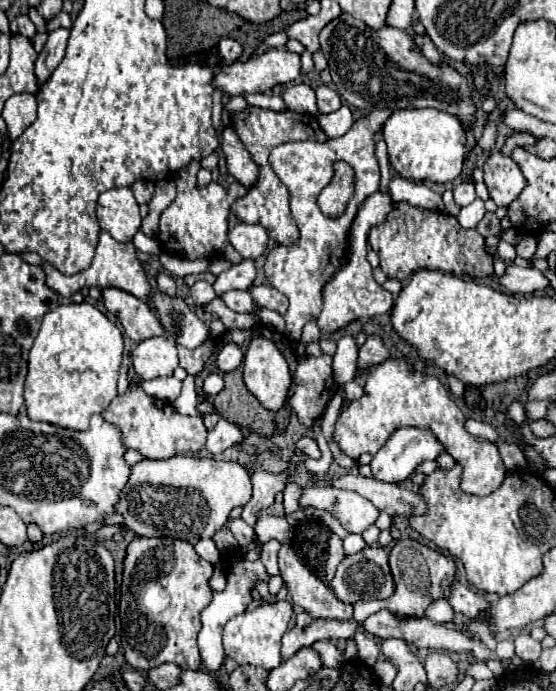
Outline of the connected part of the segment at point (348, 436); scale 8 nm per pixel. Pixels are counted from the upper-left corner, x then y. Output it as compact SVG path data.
M387 359L367 371L365 395L357 401L351 401L351 407L347 407L347 411L341 411L339 419L335 421L333 441L347 457L359 459L361 453L375 455L375 451L383 447L387 435L391 435L395 427L427 427L447 447L447 453L459 465L463 465L463 491L471 495L489 495L503 483L509 471L505 469L497 447L487 439L471 437L465 431L463 423L463 413L457 409L447 389L435 377L417 373L405 359Z

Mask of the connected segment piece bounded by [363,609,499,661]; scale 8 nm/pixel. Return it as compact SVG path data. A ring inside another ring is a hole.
M381 609L373 615L369 615L363 621L363 629L365 633L379 637L379 639L389 639L389 637L397 637L403 639L407 645L415 645L415 647L423 647L423 649L435 649L435 651L473 651L473 655L479 661L489 661L489 659L499 659L495 651L491 651L485 643L481 643L479 639L467 637L465 633L459 631L447 631L447 627L443 627L441 623L429 621L429 619L417 619L417 617L399 617L387 609Z

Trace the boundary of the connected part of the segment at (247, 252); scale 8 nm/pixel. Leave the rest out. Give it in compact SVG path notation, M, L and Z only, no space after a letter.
M239 223L229 231L229 243L243 259L257 259L267 249L269 235L259 225Z

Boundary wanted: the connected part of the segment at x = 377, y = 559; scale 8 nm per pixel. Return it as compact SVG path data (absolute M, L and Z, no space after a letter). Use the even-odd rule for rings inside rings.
M369 545L365 547L363 551L351 555L351 557L345 557L337 571L335 571L335 577L331 579L329 587L333 589L333 593L337 595L339 601L343 603L357 603L357 601L371 601L371 599L389 599L393 593L395 593L395 583L393 583L393 575L391 575L391 569L389 569L389 563L387 563L387 553L383 547L379 545Z

